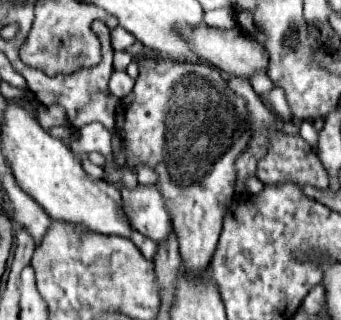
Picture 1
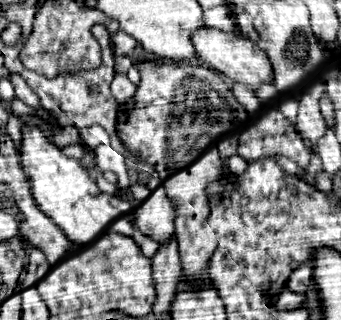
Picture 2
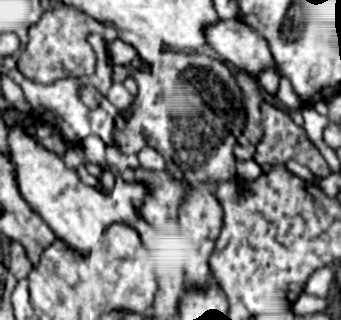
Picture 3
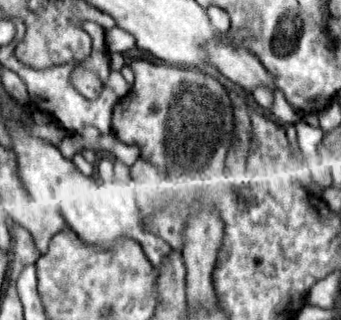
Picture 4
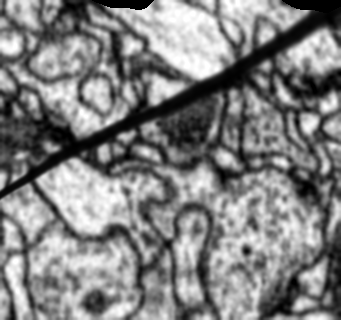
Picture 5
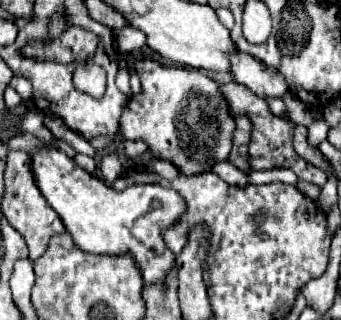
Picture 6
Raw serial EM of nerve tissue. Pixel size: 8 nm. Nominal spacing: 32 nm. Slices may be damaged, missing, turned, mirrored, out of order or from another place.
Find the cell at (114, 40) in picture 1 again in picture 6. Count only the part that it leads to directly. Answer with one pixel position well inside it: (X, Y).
(130, 40)

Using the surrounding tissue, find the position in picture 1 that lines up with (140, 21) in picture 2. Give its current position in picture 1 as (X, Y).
(140, 19)

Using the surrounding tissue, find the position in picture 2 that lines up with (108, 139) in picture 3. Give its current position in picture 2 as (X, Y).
(111, 130)

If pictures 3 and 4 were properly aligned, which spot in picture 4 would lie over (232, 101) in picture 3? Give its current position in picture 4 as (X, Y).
(225, 115)

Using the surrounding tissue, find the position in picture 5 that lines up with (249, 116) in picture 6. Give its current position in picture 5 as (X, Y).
(238, 95)

